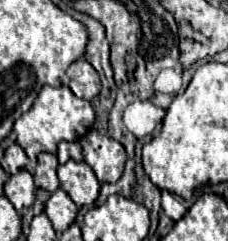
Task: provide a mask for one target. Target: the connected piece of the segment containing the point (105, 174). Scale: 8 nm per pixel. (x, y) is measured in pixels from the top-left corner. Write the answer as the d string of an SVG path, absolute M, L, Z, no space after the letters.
M91 129L81 139L81 147L83 147L85 163L91 165L91 169L95 171L101 183L119 181L125 169L125 161L127 161L125 147L119 141L107 135L101 135L97 129Z

